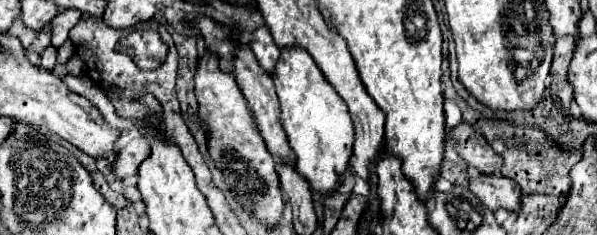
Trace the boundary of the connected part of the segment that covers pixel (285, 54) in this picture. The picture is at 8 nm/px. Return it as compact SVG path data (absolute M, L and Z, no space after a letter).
M260 26L250 34L248 46L266 72L274 70L272 80L276 84L282 110L280 120L286 130L290 148L296 154L296 172L306 176L312 190L318 190L322 196L330 194L332 190L336 190L344 170L348 168L350 148L354 140L348 106L344 106L344 100L332 90L312 56L308 56L302 46L278 48L266 26Z

